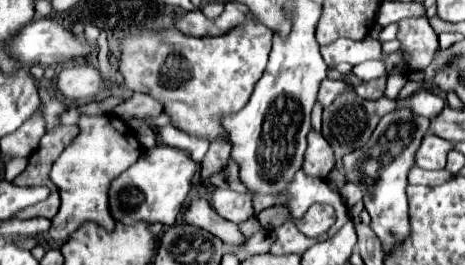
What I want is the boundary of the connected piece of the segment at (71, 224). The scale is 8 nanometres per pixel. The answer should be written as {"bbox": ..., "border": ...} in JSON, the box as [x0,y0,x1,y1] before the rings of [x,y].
{"bbox":[51,115,141,245],"border":[[[83,115],[79,121],[81,133],[73,139],[73,143],[59,155],[53,163],[51,179],[59,187],[61,209],[51,219],[51,241],[61,245],[67,237],[77,231],[85,221],[93,221],[105,231],[113,231],[115,221],[107,207],[107,191],[109,183],[129,169],[141,155],[141,143],[137,141],[133,129],[117,119],[115,115]]]}

